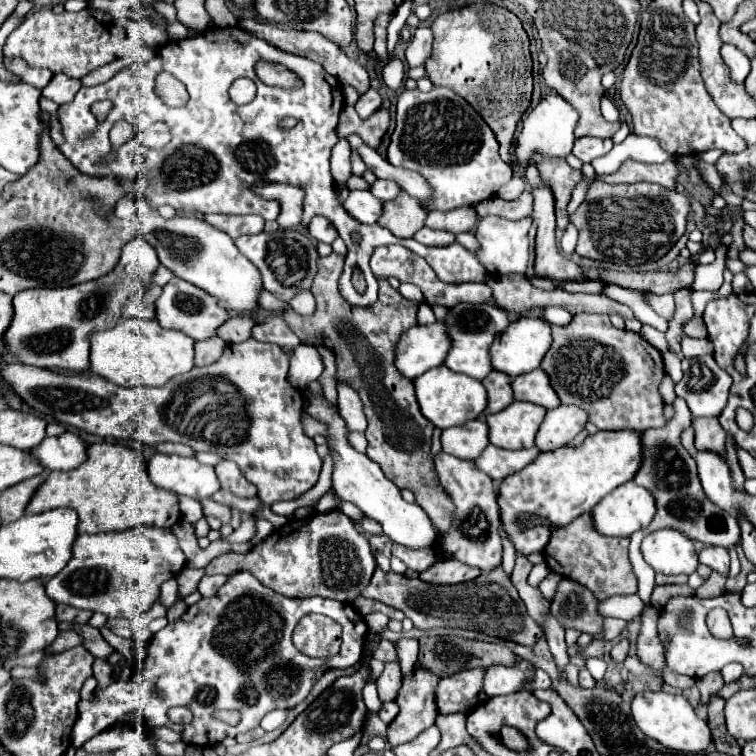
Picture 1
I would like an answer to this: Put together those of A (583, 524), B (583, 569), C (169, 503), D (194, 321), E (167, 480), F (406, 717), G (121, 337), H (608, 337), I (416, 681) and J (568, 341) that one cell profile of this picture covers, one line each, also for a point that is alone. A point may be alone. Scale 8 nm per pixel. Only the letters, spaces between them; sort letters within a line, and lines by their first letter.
A B
C
D
E
F I
G
H J

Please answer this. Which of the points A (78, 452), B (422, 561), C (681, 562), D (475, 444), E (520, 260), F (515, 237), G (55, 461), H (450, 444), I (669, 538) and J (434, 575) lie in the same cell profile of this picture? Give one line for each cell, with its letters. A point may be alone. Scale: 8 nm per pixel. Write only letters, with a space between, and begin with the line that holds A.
A G
B
C I
D H
E F
J

